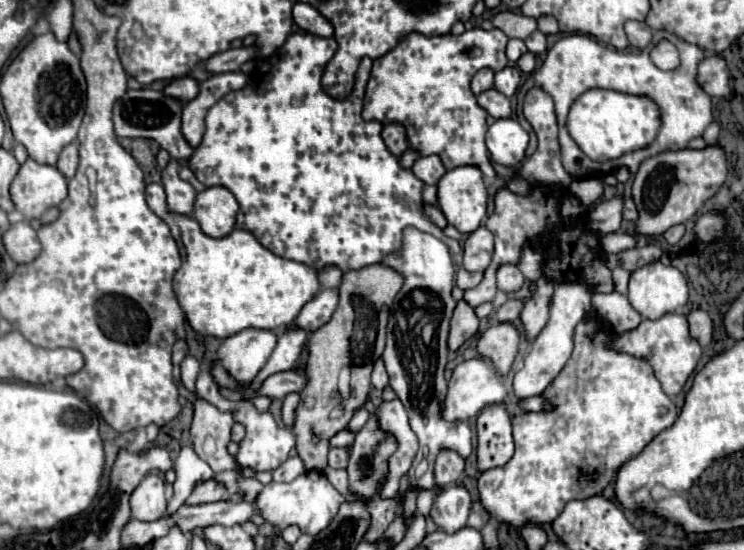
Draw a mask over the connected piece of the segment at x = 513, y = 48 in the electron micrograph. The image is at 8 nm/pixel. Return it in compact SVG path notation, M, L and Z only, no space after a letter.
M509 40L509 44L507 44L507 58L509 58L511 64L515 64L525 52L527 52L527 48L525 48L523 40Z

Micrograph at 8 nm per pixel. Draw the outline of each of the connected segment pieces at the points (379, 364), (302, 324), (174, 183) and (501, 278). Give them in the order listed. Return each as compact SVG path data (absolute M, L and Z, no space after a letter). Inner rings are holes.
M377 360L375 362L373 374L371 374L371 384L377 390L385 390L387 388L387 372L385 372L385 366L383 366L383 360Z
M321 290L317 292L317 296L313 296L313 300L309 300L309 304L305 304L305 308L301 308L295 326L313 332L331 318L335 308L337 308L337 292Z
M169 160L169 164L161 172L161 180L163 180L163 188L167 192L169 210L191 216L197 192L189 182L183 182L179 178L179 162L177 160Z
M503 264L497 270L497 288L503 292L517 292L523 286L523 274L515 264Z

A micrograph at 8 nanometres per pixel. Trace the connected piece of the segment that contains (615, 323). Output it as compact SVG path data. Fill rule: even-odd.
M593 292L593 312L603 322L611 324L613 332L629 332L641 324L641 316L631 308L629 300L619 292Z

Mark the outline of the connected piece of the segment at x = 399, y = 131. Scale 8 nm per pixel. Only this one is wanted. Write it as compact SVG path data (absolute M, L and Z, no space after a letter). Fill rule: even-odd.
M389 122L389 124L385 124L381 136L383 136L387 148L389 148L395 156L401 156L401 154L409 148L409 142L407 142L403 124L397 124L397 122Z

